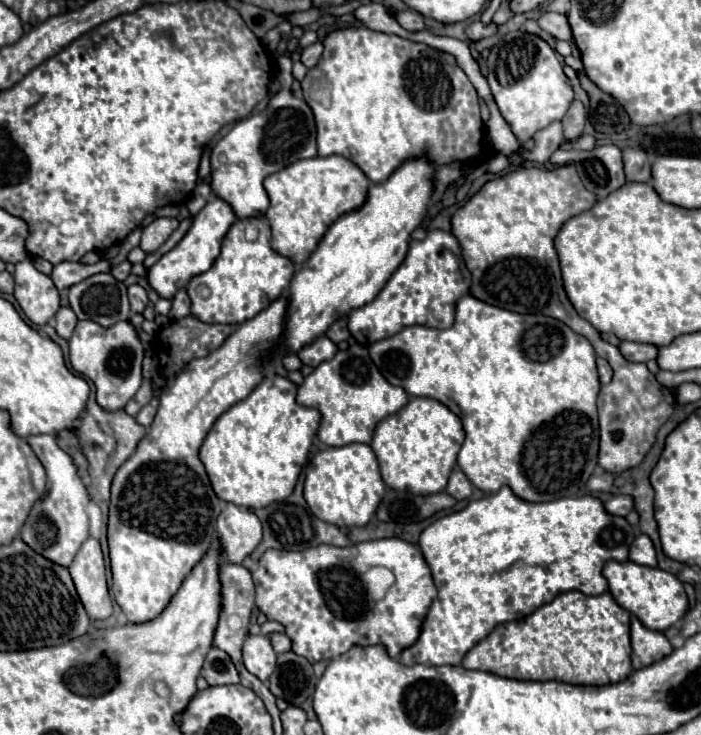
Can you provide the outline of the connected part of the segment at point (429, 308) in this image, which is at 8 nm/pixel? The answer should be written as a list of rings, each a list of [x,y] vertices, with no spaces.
[[[441,229],[429,230],[425,239],[413,239],[409,243],[404,261],[385,283],[381,293],[365,307],[349,313],[349,331],[361,345],[369,347],[369,343],[387,339],[407,325],[449,329],[455,323],[455,305],[465,293],[469,293],[471,285],[465,281],[463,271],[447,245],[457,245],[459,251],[455,235]]]

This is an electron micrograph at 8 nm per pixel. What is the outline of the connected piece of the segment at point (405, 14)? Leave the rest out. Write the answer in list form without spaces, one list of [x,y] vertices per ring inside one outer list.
[[[399,11],[395,15],[397,23],[409,31],[423,31],[425,29],[425,21],[417,11]]]

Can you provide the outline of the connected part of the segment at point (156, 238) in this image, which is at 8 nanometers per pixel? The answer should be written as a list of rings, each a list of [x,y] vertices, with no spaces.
[[[161,217],[161,219],[155,219],[153,223],[149,223],[143,233],[141,233],[141,249],[145,253],[151,253],[155,251],[157,247],[161,247],[167,237],[179,227],[179,221],[177,219],[171,219],[171,217]]]

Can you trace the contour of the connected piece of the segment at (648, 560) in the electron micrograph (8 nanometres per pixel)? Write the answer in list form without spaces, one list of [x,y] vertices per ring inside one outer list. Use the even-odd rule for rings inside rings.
[[[639,535],[635,539],[635,543],[631,545],[629,551],[629,559],[639,563],[639,565],[651,565],[657,567],[657,555],[655,555],[655,547],[651,543],[651,539],[647,535]]]

